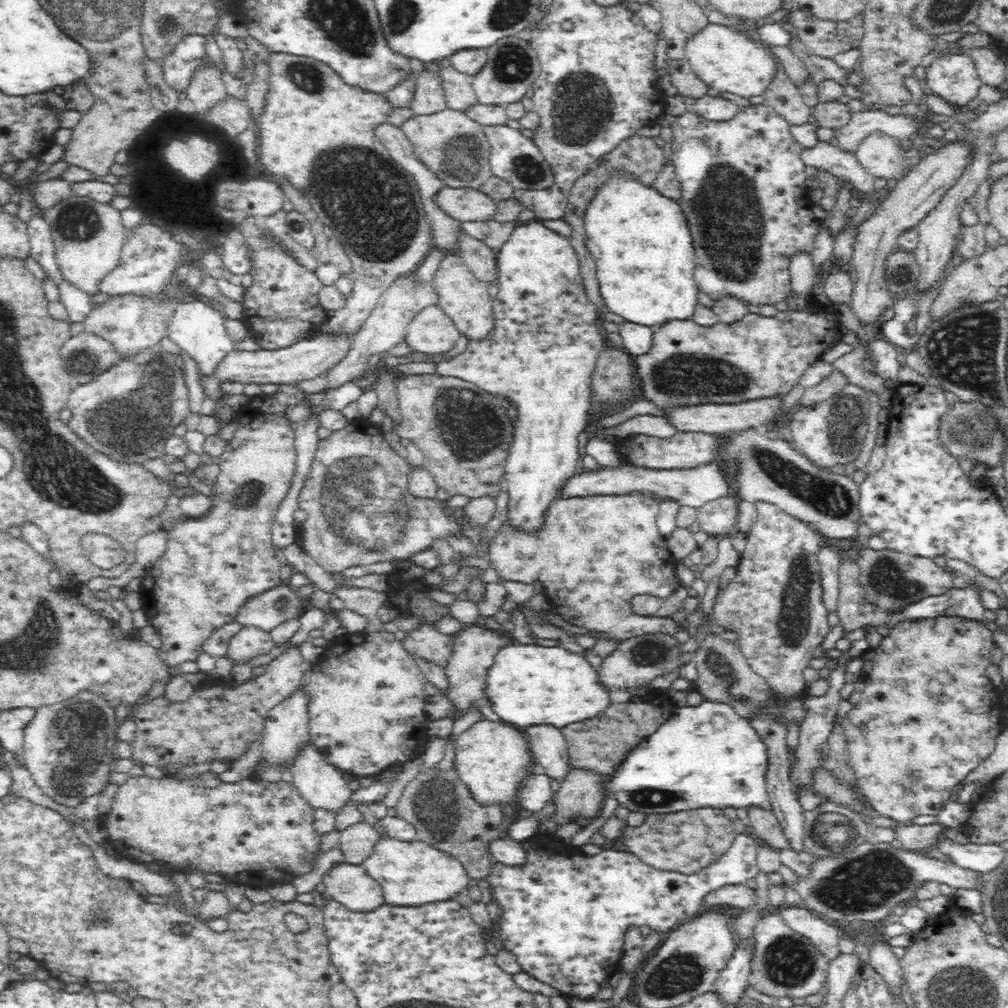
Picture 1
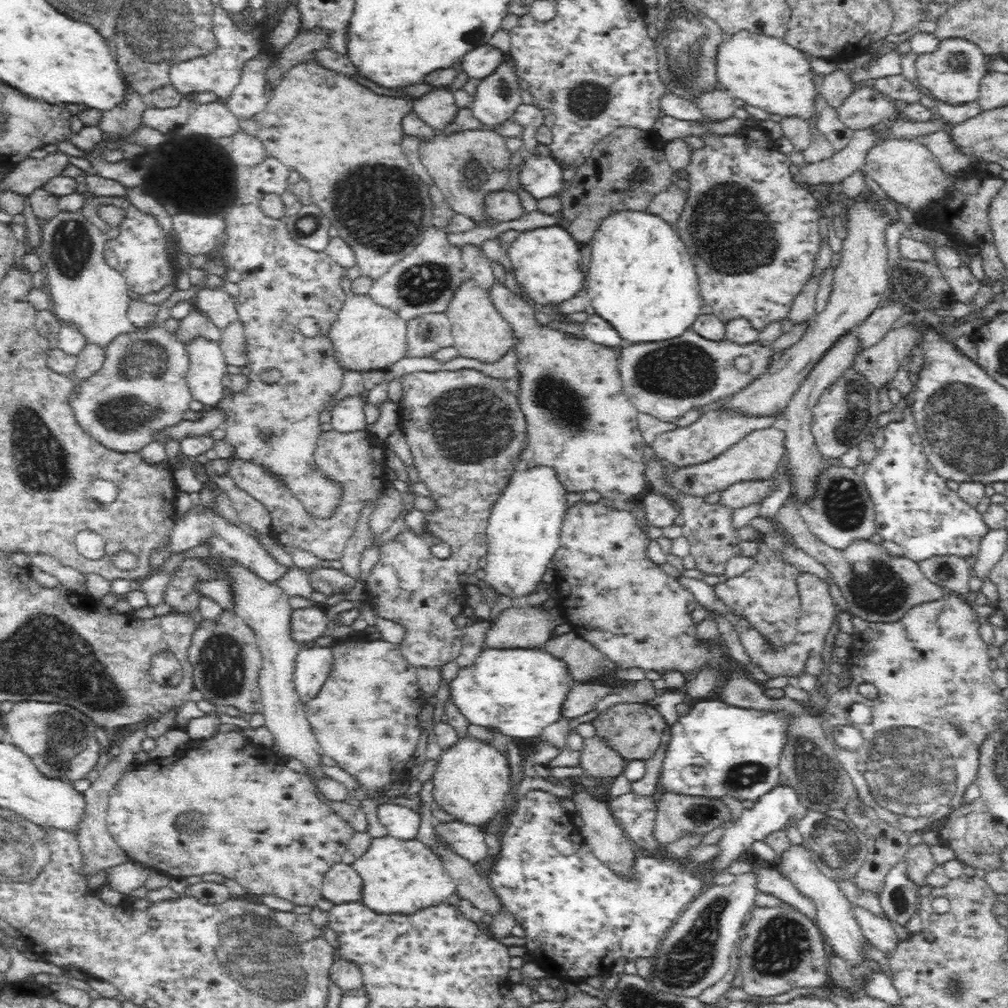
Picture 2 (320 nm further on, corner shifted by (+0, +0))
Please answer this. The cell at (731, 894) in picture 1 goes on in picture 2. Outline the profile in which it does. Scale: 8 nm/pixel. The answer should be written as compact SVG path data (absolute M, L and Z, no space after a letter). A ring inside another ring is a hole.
M776 866L769 869L760 868L757 870L756 875L756 890L758 893L762 892L779 898L814 920L815 906L793 887L790 880Z

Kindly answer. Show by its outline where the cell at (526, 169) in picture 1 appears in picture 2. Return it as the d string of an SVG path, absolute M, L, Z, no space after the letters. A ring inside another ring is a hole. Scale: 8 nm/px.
M525 152L523 161L518 182L535 199L556 196L566 188L563 170L551 157Z

